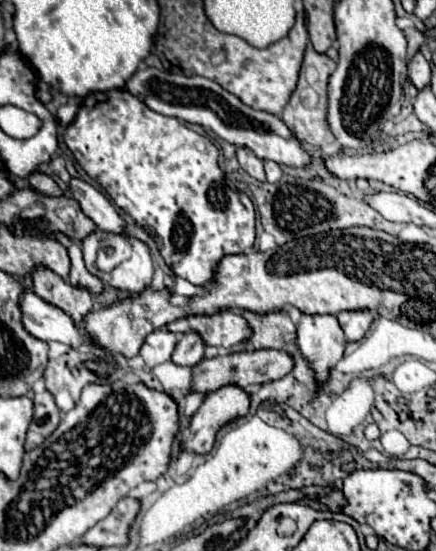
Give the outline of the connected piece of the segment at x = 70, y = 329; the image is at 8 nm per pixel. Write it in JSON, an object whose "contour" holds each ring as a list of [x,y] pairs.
{"contour":[[[28,291],[22,297],[22,319],[24,319],[24,327],[28,329],[28,333],[32,333],[34,337],[42,339],[42,341],[60,341],[72,347],[94,347],[92,339],[88,339],[88,335],[80,333],[80,327],[72,321],[72,317],[68,313],[64,313],[62,309],[58,309],[52,303],[46,303],[44,299],[40,299],[36,293]]]}

